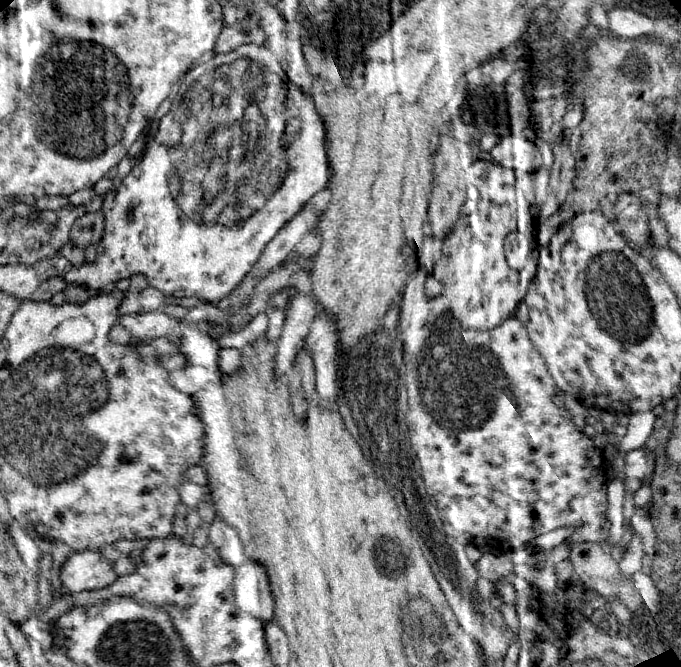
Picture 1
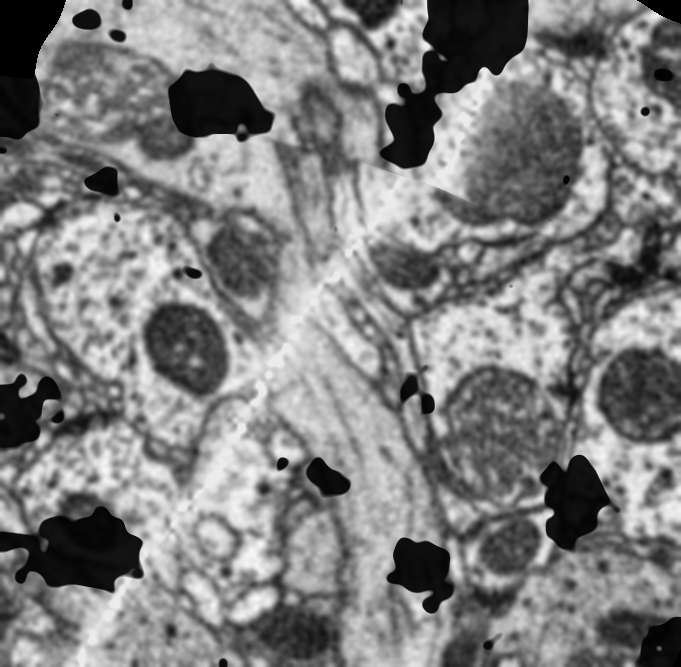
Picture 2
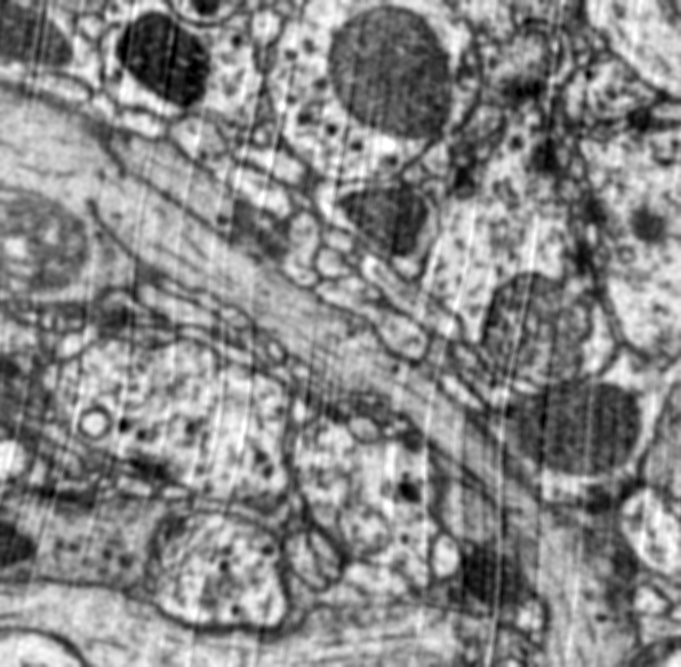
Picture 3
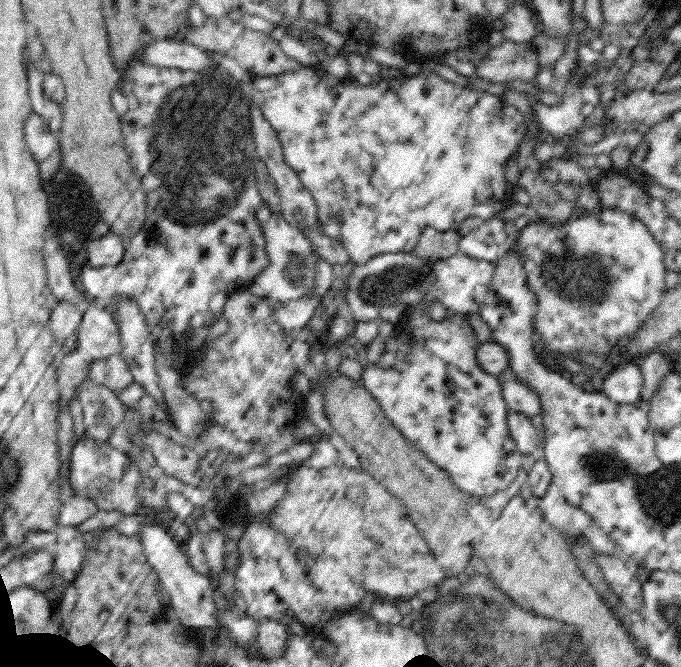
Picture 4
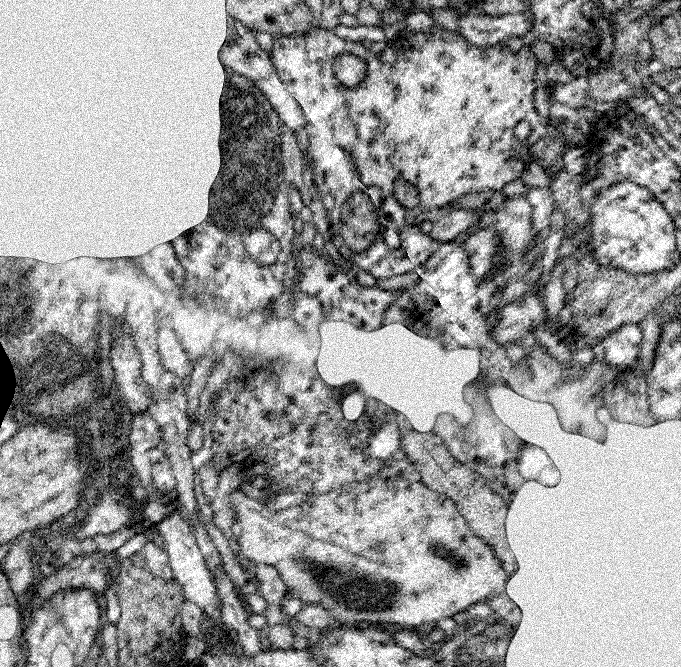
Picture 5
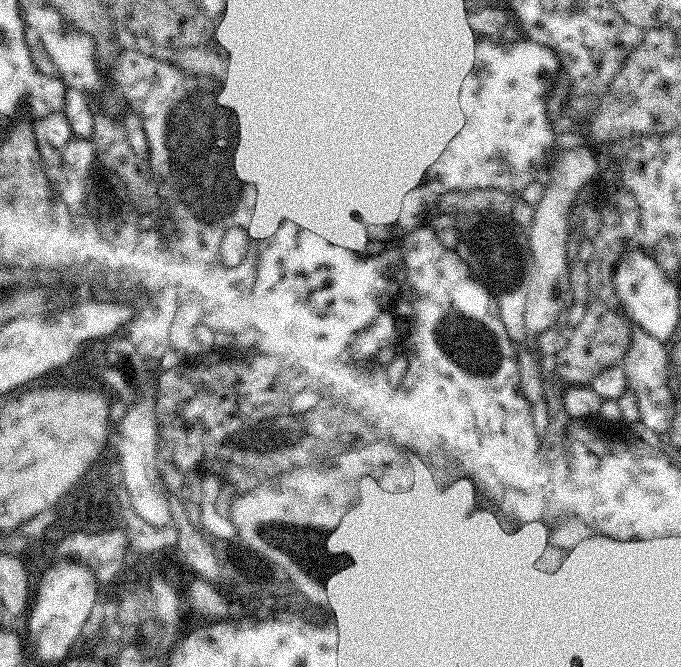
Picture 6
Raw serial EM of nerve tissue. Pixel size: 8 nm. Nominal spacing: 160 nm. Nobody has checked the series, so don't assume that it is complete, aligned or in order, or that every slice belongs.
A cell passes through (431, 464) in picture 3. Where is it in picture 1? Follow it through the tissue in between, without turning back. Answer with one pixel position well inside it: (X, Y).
(474, 273)

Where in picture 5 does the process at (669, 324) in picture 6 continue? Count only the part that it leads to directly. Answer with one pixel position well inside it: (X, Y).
(633, 231)

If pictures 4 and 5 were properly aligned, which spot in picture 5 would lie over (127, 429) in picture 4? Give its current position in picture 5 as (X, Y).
(172, 449)

